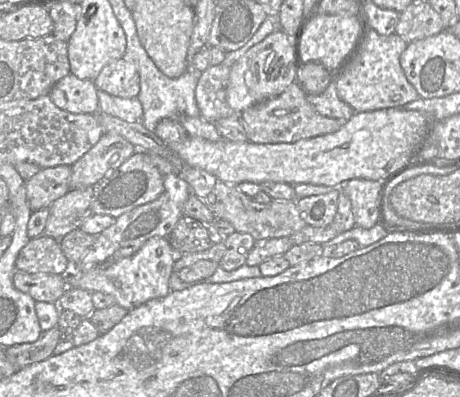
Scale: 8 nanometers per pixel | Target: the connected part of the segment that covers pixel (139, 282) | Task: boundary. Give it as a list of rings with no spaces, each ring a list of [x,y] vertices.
[[[152,237],[141,248],[129,257],[122,258],[107,267],[97,267],[88,272],[71,268],[66,274],[68,288],[81,288],[92,292],[102,292],[115,298],[116,304],[132,310],[149,300],[163,298],[171,290],[170,276],[176,253],[169,238]]]

